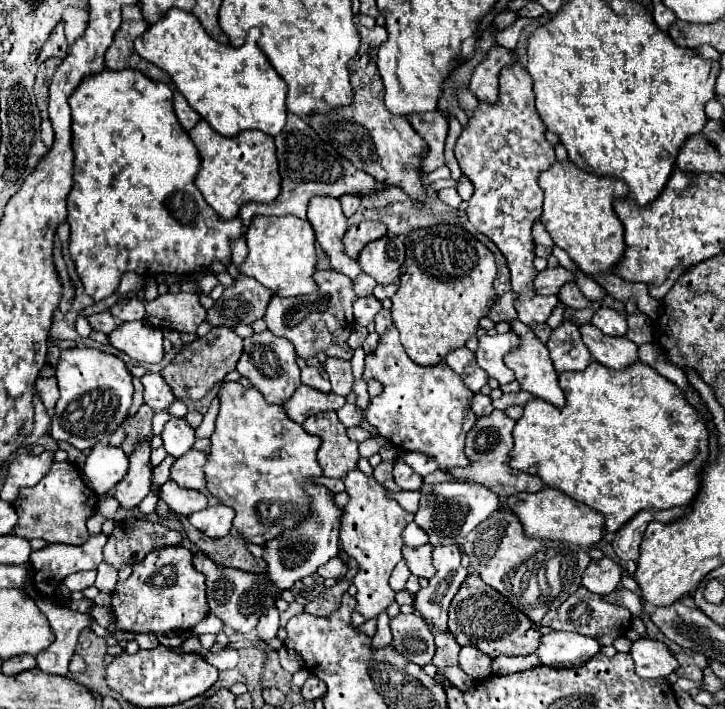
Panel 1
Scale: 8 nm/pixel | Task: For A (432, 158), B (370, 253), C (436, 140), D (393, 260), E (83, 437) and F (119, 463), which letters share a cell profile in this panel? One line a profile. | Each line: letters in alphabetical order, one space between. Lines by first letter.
A C
B D
E
F

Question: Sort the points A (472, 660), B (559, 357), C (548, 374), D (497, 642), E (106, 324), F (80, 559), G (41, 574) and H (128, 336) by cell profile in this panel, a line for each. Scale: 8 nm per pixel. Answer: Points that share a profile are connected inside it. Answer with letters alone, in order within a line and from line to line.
A
B
C
D
E
F G
H

